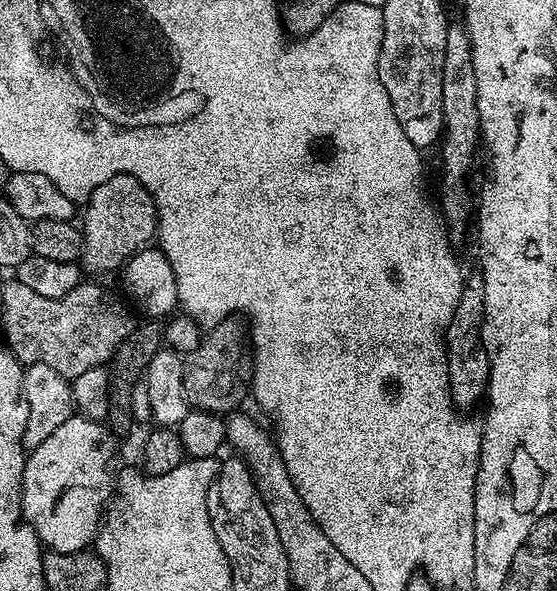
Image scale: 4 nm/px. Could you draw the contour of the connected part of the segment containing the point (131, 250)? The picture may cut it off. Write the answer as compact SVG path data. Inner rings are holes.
M119 174L107 178L89 196L84 205L85 224L83 223L83 260L97 272L109 272L112 268L120 269L122 265L142 246L148 245L157 230L157 207L153 204L153 196L134 177Z

